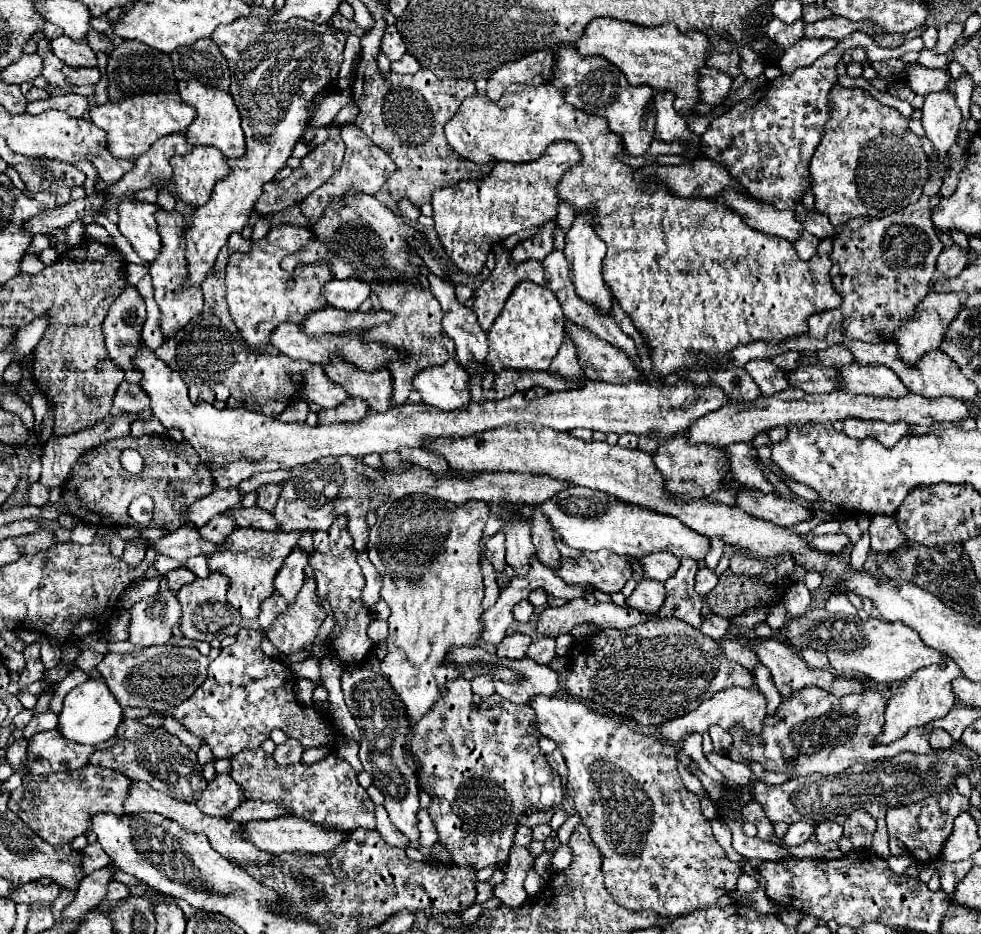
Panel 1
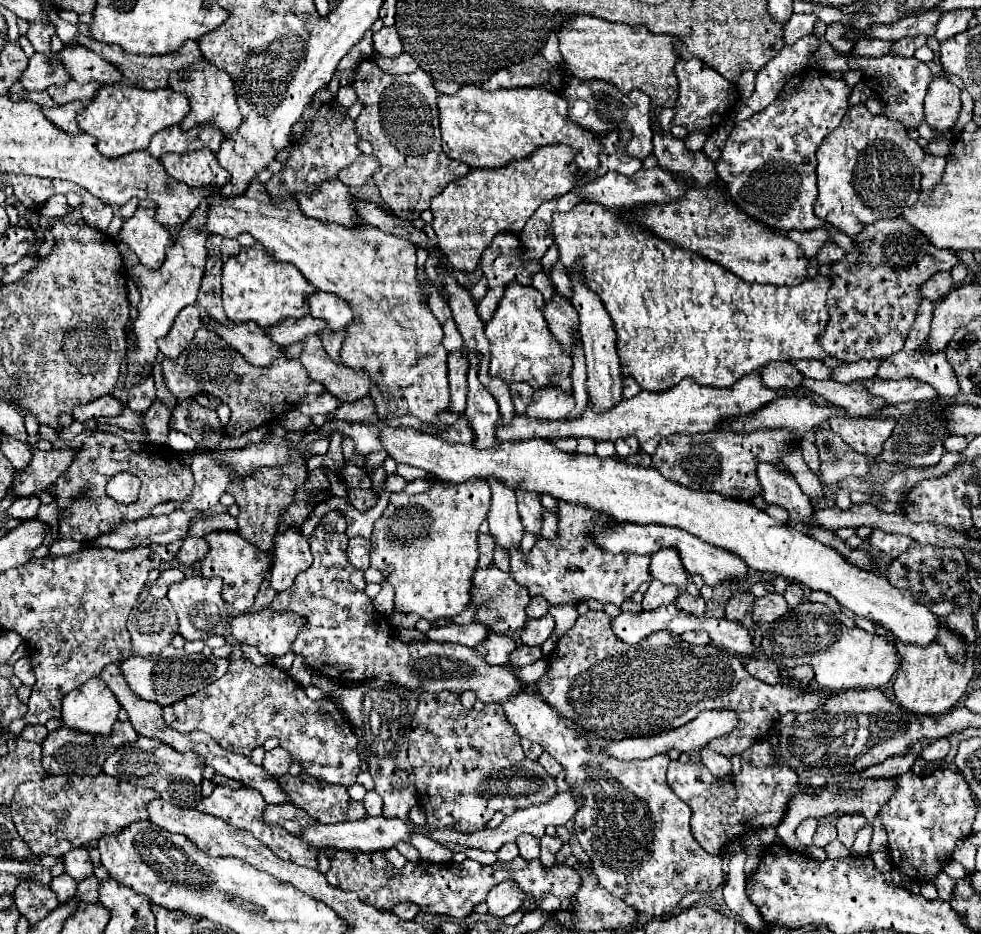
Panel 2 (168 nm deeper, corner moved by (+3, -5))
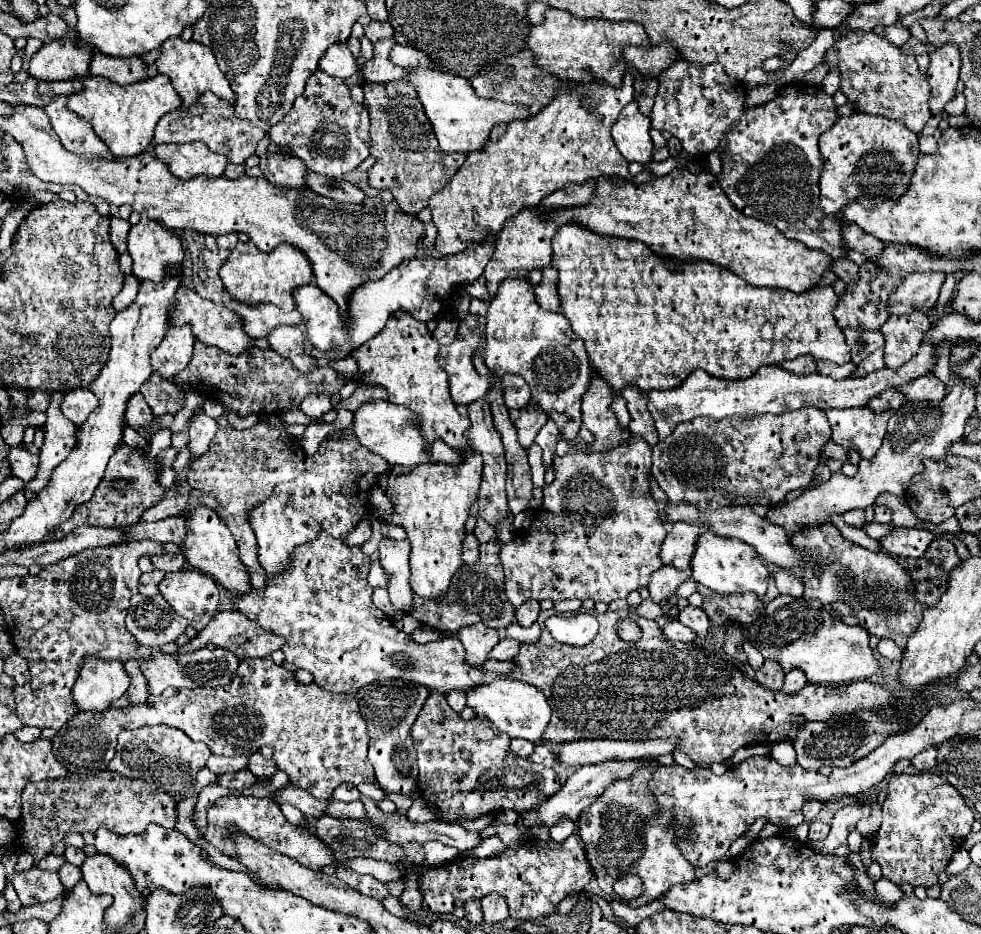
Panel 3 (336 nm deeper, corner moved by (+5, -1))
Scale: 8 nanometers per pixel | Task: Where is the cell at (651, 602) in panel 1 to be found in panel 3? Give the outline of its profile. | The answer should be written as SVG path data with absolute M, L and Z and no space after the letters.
M661 566L655 574L651 574L651 580L647 584L651 600L661 602L665 598L671 598L675 590L691 576L691 570L675 570L673 566Z

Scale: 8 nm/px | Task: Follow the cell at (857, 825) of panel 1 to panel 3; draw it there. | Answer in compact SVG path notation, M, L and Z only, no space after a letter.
M845 806L837 810L833 822L831 822L831 832L825 840L821 842L809 842L813 850L819 850L821 854L833 854L835 848L843 846L847 842L849 832L855 830L855 824L871 814L869 806Z

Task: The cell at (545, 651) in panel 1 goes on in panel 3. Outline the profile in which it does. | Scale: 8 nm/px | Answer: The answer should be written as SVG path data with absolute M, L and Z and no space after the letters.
M503 638L493 650L491 650L491 658L495 658L495 660L513 660L515 658L515 654L519 654L519 646L521 646L521 642L515 642L515 640L511 640L511 638Z

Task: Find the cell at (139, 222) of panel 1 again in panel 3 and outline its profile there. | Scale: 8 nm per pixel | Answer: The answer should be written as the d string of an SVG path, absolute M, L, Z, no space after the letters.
M141 216L139 224L131 226L127 244L133 258L133 276L139 280L161 282L167 266L175 270L183 262L179 238L147 216Z

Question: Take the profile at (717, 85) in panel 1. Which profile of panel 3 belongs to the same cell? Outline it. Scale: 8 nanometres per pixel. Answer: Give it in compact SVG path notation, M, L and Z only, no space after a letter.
M675 60L667 70L663 70L663 74L659 76L659 94L655 98L655 106L653 106L653 112L651 112L651 122L653 122L653 128L657 130L667 130L671 132L675 138L681 140L681 146L685 148L685 152L689 154L695 154L695 152L702 152L701 155L707 155L711 153L711 150L715 150L719 146L719 138L723 134L723 130L729 130L729 144L727 148L723 150L723 170L719 174L719 184L723 188L723 192L727 194L727 198L735 204L737 210L741 210L745 216L751 216L751 218L757 218L757 220L763 220L763 222L769 222L773 224L775 228L779 228L787 238L793 238L793 240L799 240L803 242L805 246L809 248L819 248L823 252L827 252L831 258L841 258L845 256L845 250L841 248L841 226L839 226L839 218L835 216L827 216L823 214L823 210L819 208L819 174L821 174L821 168L823 168L823 162L821 162L821 156L819 156L819 148L817 148L817 142L819 142L819 136L829 130L833 126L833 122L839 118L837 114L837 106L835 106L835 100L833 96L829 96L821 86L785 86L781 90L781 94L777 94L771 102L767 104L761 104L761 106L755 106L755 108L749 108L749 110L743 109L744 104L744 88L743 83L739 80L729 78L723 70L723 66L719 64L703 64L699 66L697 62L687 62L687 60Z

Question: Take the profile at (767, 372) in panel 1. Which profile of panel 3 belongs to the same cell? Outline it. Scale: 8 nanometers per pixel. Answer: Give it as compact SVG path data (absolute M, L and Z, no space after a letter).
M799 356L795 360L787 360L787 362L781 362L779 364L781 368L785 368L787 372L793 372L793 374L811 374L815 372L815 358L811 356Z

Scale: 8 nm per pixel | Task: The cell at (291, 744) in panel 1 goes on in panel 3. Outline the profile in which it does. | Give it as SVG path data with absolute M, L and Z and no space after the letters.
M255 752L249 758L249 770L255 776L269 776L271 778L277 772L277 766L275 766L273 758L265 758L261 752Z

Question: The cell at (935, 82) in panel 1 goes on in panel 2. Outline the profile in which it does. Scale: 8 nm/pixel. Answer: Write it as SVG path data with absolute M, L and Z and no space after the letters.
M885 54L881 58L863 58L863 56L847 56L849 70L859 70L863 82L881 98L885 104L883 114L895 122L901 122L905 128L919 128L923 122L923 98L927 94L931 82L931 70L917 58L905 58L895 54Z

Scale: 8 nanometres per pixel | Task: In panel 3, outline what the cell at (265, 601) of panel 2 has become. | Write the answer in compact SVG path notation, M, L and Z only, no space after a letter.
M259 422L247 430L219 428L209 452L199 456L197 462L191 462L191 468L187 472L187 484L191 488L203 490L221 502L221 510L217 510L217 514L231 530L239 546L239 558L249 568L251 584L255 590L263 590L267 574L263 566L259 566L255 550L255 532L247 522L247 514L251 514L251 510L259 506L259 502L265 502L277 484L297 478L303 472L303 462L305 452L297 438Z

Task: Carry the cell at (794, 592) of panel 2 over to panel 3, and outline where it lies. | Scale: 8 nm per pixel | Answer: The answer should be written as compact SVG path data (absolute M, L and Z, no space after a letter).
M775 570L773 578L781 594L789 594L793 598L799 598L803 594L803 584L799 576L795 576L791 570Z

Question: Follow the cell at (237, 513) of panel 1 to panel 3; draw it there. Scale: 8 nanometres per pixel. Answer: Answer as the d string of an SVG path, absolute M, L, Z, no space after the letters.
M187 512L183 516L165 518L159 522L137 522L127 530L127 534L135 540L157 540L157 542L175 542L177 546L183 542L183 534L187 532Z

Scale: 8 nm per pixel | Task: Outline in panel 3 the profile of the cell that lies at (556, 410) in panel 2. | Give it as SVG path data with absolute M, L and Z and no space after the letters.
M535 402L527 404L525 408L517 408L517 410L509 410L509 416L511 416L511 422L515 424L517 428L517 434L519 434L519 444L527 450L537 432L541 430L541 426L549 420L549 414Z

